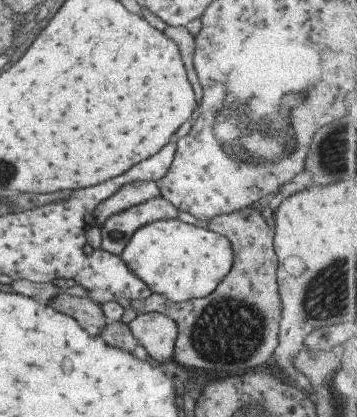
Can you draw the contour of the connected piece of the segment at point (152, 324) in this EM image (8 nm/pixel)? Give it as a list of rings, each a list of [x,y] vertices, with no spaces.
[[[145,313],[137,315],[128,327],[138,344],[156,361],[167,361],[173,356],[178,326],[167,315]]]

